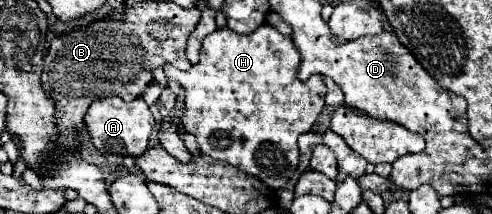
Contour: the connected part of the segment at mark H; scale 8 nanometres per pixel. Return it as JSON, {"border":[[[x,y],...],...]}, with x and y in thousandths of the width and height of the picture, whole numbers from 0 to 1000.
{"border":[[[530,117],[522,145],[506,154],[506,164],[482,164],[478,145],[470,136],[441,136],[437,154],[429,154],[425,173],[417,173],[413,192],[413,220],[409,220],[409,276],[400,304],[392,304],[384,332],[360,332],[360,379],[368,388],[368,407],[376,416],[376,556],[372,556],[372,603],[388,631],[400,640],[400,668],[404,668],[404,696],[409,715],[417,724],[429,724],[433,743],[449,743],[482,790],[490,790],[494,808],[502,818],[514,818],[514,827],[526,827],[543,874],[551,883],[575,883],[575,864],[587,846],[591,808],[604,790],[608,771],[608,696],[604,696],[604,640],[612,621],[624,621],[632,612],[636,575],[644,565],[657,491],[661,491],[661,397],[657,397],[657,369],[652,360],[628,360],[620,388],[604,369],[604,313],[608,313],[608,238],[604,220],[596,210],[591,173],[579,173],[571,164],[559,126],[551,117]]]}

